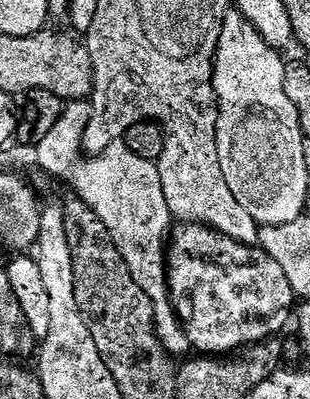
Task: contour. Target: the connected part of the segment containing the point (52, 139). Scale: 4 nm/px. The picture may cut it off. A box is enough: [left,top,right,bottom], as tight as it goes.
[38,109,192,356]

